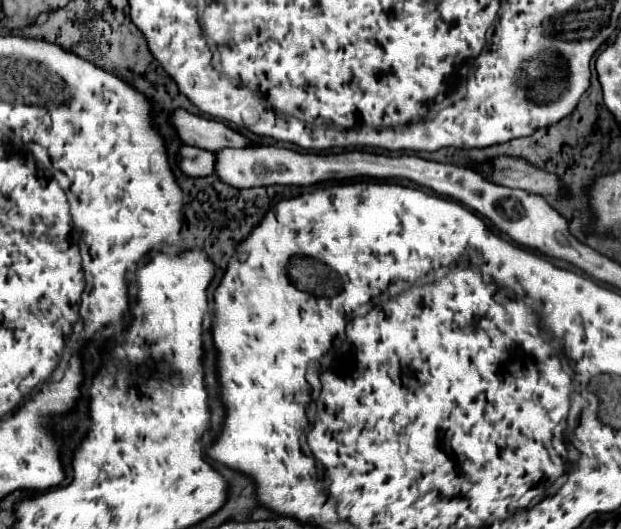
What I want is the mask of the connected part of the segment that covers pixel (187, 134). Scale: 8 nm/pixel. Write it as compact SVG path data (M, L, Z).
M173 110L169 116L169 124L175 128L177 136L183 144L203 148L209 152L217 152L223 148L243 148L249 142L229 126L217 120L209 120L187 110Z

